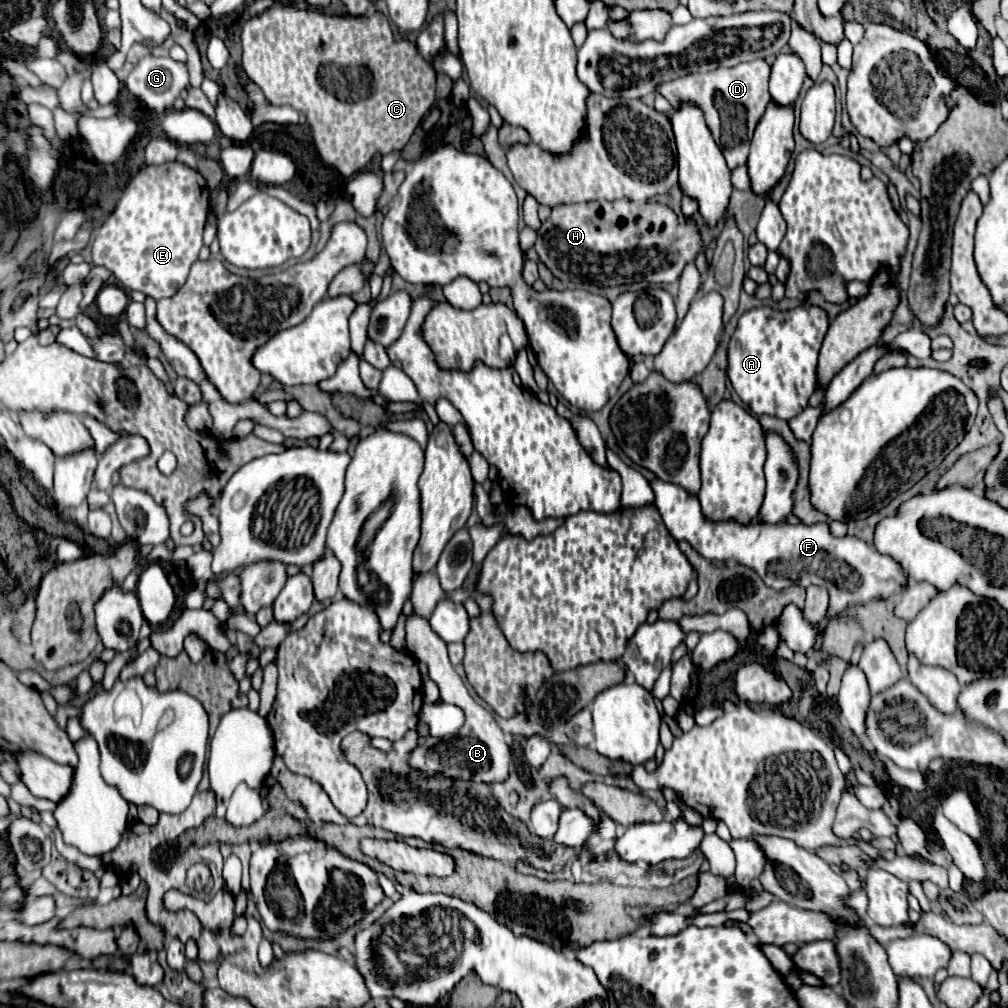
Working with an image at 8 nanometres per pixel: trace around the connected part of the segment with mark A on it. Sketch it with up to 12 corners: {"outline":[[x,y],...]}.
{"outline":[[744,312],[728,376],[758,416],[798,416],[828,312]]}

